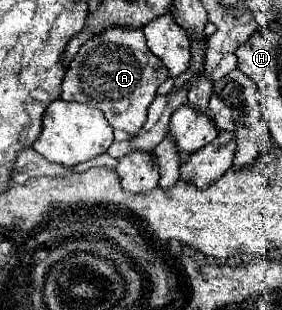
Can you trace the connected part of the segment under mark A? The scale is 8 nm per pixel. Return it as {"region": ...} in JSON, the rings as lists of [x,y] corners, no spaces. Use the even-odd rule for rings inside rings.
{"region":[[[106,29],[104,37],[86,41],[76,53],[64,75],[62,99],[92,105],[104,113],[114,129],[136,135],[146,123],[148,107],[154,101],[158,87],[166,79],[164,65],[148,51],[142,29]]]}

